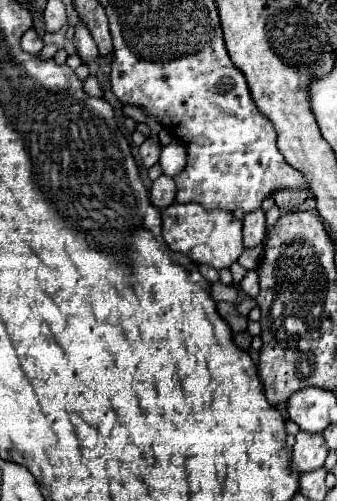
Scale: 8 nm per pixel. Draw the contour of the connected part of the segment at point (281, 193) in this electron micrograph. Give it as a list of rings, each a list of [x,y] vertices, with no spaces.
[[[294,189],[274,191],[274,201],[280,207],[280,211],[284,211],[284,213],[298,209],[298,205],[304,203],[304,199],[308,199],[308,193],[302,191],[302,189],[298,189],[298,191],[294,191]]]

